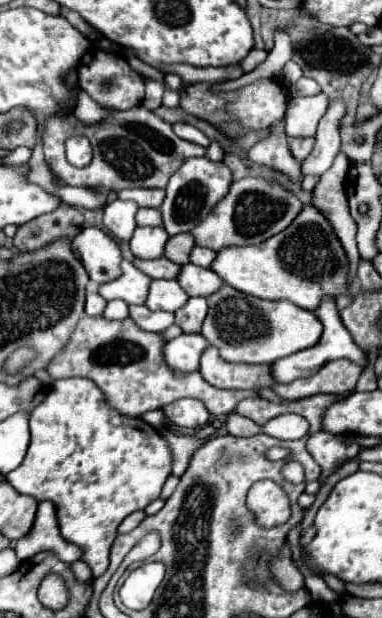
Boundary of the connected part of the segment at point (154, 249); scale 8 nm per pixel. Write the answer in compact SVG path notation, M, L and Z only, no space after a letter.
M136 227L130 247L138 259L160 259L164 257L164 247L170 235L162 227Z

